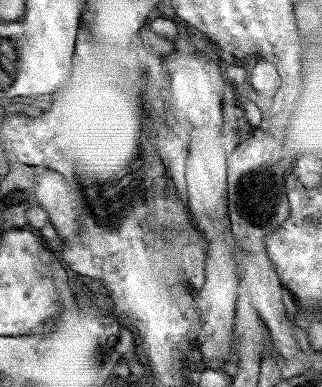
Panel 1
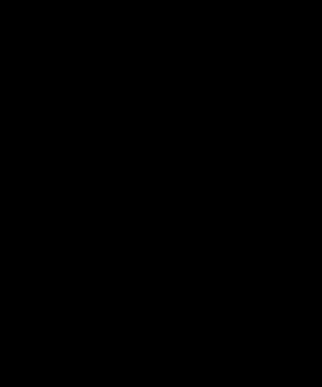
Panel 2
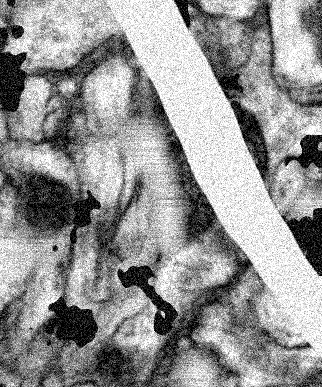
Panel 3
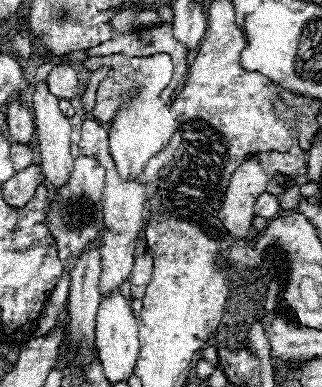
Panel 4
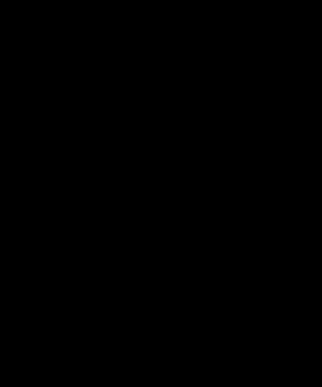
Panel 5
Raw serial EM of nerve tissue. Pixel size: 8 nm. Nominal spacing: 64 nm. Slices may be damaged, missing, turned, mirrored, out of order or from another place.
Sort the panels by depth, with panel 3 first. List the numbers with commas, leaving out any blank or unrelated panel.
3, 1, 4

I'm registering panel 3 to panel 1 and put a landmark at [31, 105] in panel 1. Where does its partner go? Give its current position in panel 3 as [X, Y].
[308, 94]

